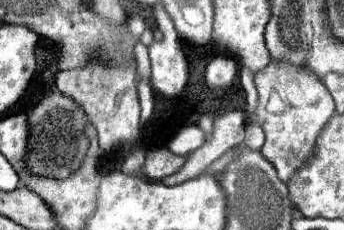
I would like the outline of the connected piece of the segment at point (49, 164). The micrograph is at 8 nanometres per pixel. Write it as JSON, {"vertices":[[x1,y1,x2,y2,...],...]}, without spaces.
{"vertices":[[56,87,40,101,30,113,30,143,28,143,28,167,36,175,48,175,64,179,68,177,84,159,88,149,88,139,82,129,86,115,68,97,64,97]]}

